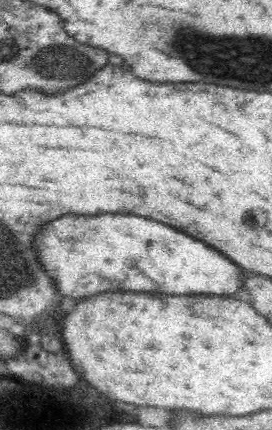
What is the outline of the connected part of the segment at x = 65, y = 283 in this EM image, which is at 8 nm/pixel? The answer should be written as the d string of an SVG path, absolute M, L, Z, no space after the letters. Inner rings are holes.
M100 214L100 216L66 216L52 222L38 236L38 254L44 268L52 268L52 272L60 278L56 282L58 294L63 298L71 296L76 300L96 296L100 292L160 292L170 296L223 295L242 297L244 276L242 270L228 260L216 248L194 240L192 236L168 228L166 224L158 224L154 220L144 220L140 216L124 216L124 214Z

